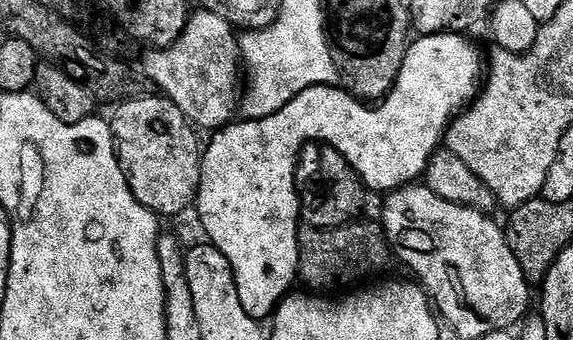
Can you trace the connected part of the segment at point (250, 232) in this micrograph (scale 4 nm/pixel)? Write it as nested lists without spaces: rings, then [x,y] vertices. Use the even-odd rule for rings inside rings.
[[[439,32],[435,36],[419,36],[416,39],[416,44],[414,41],[407,49],[405,62],[401,66],[401,74],[397,78],[397,82],[392,86],[391,93],[385,99],[378,101],[374,106],[368,106],[364,101],[356,100],[350,92],[344,92],[342,87],[322,84],[297,94],[297,98],[293,98],[293,102],[281,106],[281,110],[277,110],[277,114],[273,114],[269,118],[261,118],[260,120],[240,119],[238,122],[228,124],[225,128],[218,129],[212,135],[215,137],[208,144],[206,141],[205,147],[201,152],[201,178],[199,179],[199,195],[197,197],[199,220],[203,223],[204,230],[207,231],[206,239],[214,248],[221,250],[221,254],[225,254],[225,258],[229,258],[229,266],[233,266],[233,278],[237,282],[237,294],[241,298],[241,306],[245,306],[245,314],[249,314],[257,321],[266,321],[266,316],[268,319],[275,309],[278,308],[280,302],[283,301],[283,297],[292,291],[291,283],[296,283],[299,274],[299,229],[301,227],[301,217],[299,215],[297,178],[295,182],[295,167],[299,164],[299,151],[302,150],[303,144],[309,143],[310,140],[324,140],[322,143],[326,147],[337,149],[351,163],[353,170],[357,170],[357,174],[362,178],[364,185],[372,193],[380,192],[380,194],[386,194],[394,192],[397,188],[404,188],[406,184],[416,183],[426,173],[429,158],[434,152],[439,151],[444,143],[447,135],[447,125],[468,104],[474,101],[477,93],[480,91],[481,81],[485,76],[485,60],[484,57],[483,60],[479,57],[478,50],[467,39],[466,35],[458,32]]]

